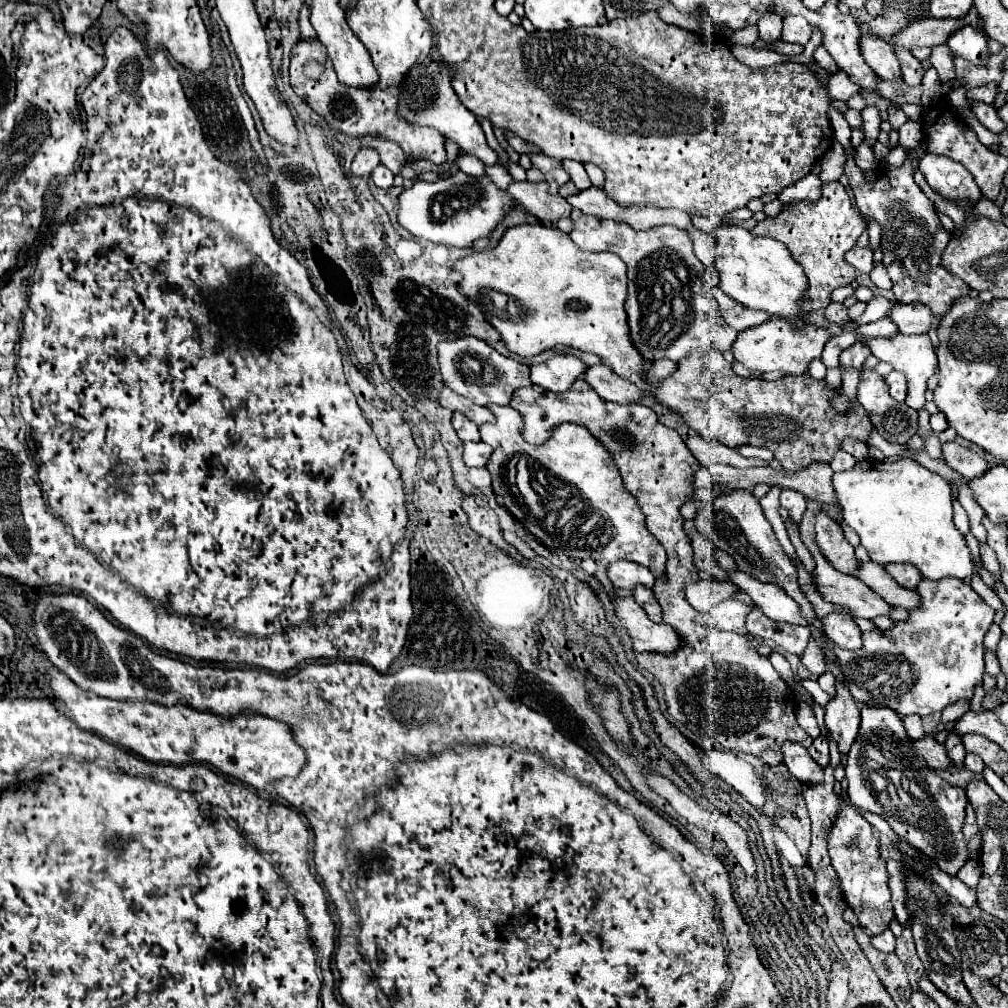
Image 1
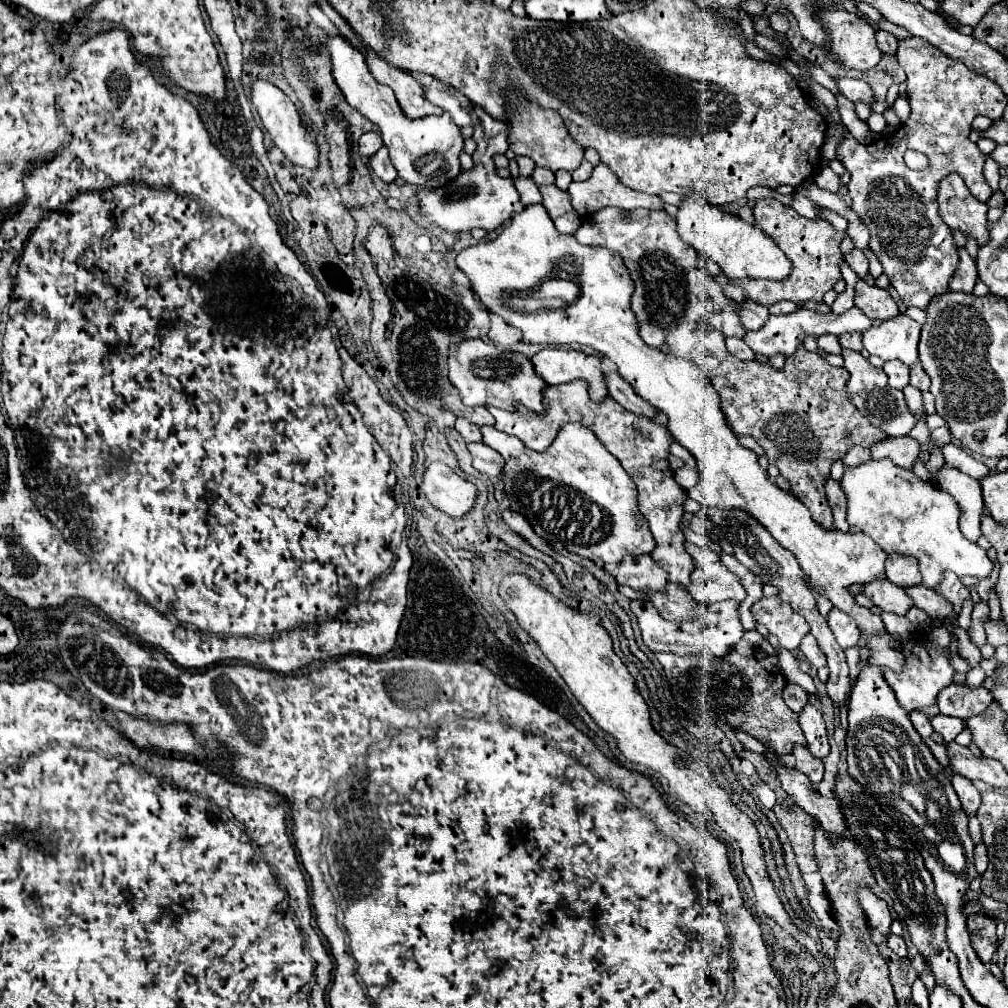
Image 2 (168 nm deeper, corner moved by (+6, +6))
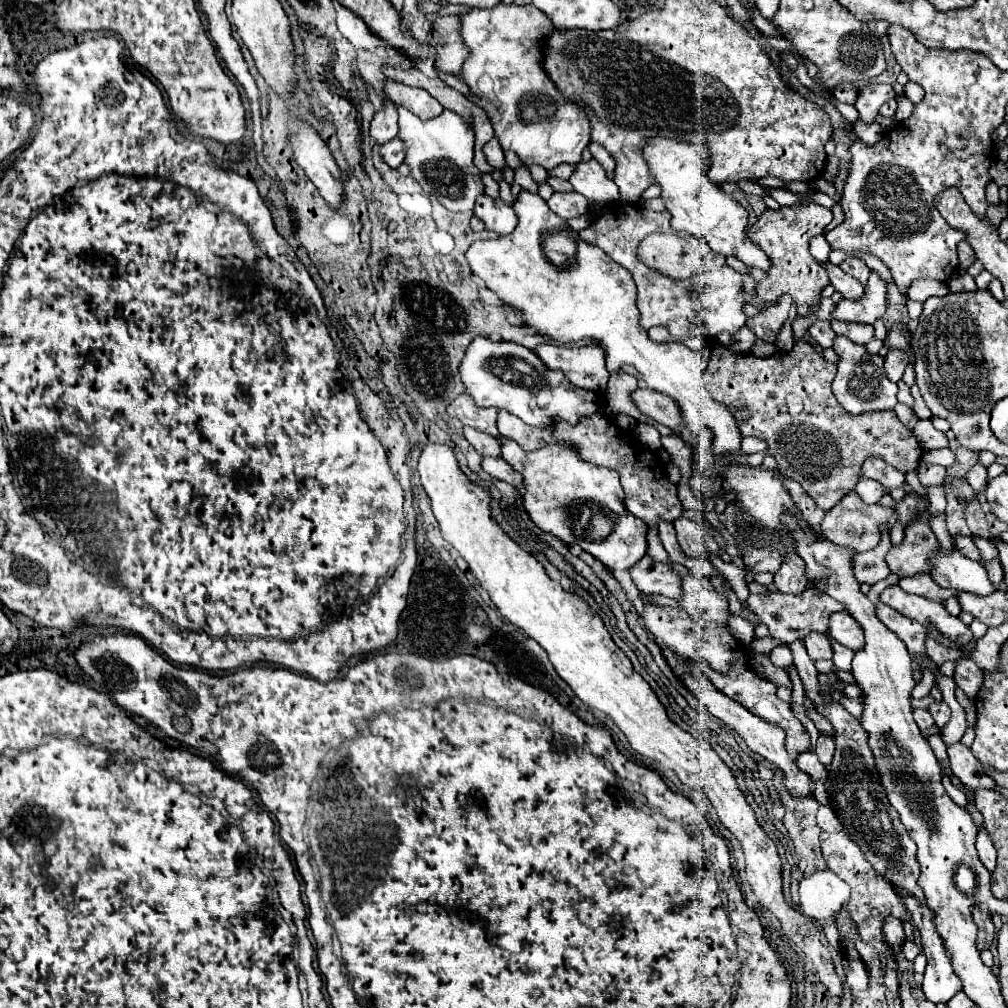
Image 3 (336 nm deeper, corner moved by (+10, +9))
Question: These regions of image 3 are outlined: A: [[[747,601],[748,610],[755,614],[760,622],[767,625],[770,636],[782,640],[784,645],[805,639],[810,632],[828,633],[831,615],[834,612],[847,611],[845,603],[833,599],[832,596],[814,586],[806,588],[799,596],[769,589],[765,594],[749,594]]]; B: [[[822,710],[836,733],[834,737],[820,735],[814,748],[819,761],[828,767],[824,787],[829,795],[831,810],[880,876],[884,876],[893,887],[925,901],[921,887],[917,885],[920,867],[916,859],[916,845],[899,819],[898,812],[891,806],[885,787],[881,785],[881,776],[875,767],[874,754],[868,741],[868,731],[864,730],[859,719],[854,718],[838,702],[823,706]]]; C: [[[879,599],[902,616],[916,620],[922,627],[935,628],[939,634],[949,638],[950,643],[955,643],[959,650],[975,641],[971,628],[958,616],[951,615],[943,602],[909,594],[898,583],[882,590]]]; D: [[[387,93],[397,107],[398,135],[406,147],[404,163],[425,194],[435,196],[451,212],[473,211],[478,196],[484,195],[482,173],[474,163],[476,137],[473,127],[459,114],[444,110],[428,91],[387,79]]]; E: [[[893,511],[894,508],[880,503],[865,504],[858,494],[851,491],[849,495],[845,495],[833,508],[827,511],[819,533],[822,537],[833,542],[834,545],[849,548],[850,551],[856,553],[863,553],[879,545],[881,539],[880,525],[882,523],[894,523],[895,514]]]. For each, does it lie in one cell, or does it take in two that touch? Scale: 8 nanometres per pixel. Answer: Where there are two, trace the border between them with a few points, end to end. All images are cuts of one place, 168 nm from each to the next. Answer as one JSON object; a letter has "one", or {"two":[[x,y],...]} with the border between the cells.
{"A":"one","B":{"two":[[834,737],[835,749],[832,759],[827,766]]},"C":"one","D":{"two":[[395,105],[398,104],[406,107],[422,120],[435,117],[444,111]]},"E":"one"}

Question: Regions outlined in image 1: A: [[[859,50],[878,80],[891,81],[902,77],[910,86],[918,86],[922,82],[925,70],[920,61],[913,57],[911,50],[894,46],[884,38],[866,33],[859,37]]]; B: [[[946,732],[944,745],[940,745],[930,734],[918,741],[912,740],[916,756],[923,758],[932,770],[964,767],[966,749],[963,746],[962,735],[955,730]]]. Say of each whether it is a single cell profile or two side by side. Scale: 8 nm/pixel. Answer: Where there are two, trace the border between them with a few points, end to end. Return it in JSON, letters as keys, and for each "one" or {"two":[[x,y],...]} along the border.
{"A":{"two":[[894,46],[894,56],[902,76]]},"B":{"two":[[944,745],[947,756],[956,767]]}}

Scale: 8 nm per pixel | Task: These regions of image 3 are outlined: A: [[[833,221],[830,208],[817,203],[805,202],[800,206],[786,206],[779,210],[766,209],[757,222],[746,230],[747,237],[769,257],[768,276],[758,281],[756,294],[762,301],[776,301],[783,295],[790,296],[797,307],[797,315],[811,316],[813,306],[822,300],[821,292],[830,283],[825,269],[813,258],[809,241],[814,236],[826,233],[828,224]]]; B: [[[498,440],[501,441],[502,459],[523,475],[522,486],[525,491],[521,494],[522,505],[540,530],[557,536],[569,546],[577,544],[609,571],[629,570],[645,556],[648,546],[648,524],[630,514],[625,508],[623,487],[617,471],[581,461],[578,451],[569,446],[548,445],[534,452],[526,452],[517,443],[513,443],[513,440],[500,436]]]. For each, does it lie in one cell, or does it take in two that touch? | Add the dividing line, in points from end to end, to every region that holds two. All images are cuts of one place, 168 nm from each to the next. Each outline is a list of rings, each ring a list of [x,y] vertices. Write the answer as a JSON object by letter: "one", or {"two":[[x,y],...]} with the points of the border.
{"A":"one","B":"one"}

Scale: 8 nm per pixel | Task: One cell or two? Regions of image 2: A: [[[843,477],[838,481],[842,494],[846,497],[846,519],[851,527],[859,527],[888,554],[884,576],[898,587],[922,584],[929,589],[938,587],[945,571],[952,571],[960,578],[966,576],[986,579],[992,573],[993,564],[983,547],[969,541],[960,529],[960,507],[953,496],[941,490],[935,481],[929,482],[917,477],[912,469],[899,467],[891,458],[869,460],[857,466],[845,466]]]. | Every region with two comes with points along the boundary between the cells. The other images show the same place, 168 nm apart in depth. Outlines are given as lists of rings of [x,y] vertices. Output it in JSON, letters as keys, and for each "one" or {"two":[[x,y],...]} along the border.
{"A":{"two":[[888,554],[890,552],[898,552],[911,556],[917,563],[922,583]]}}

